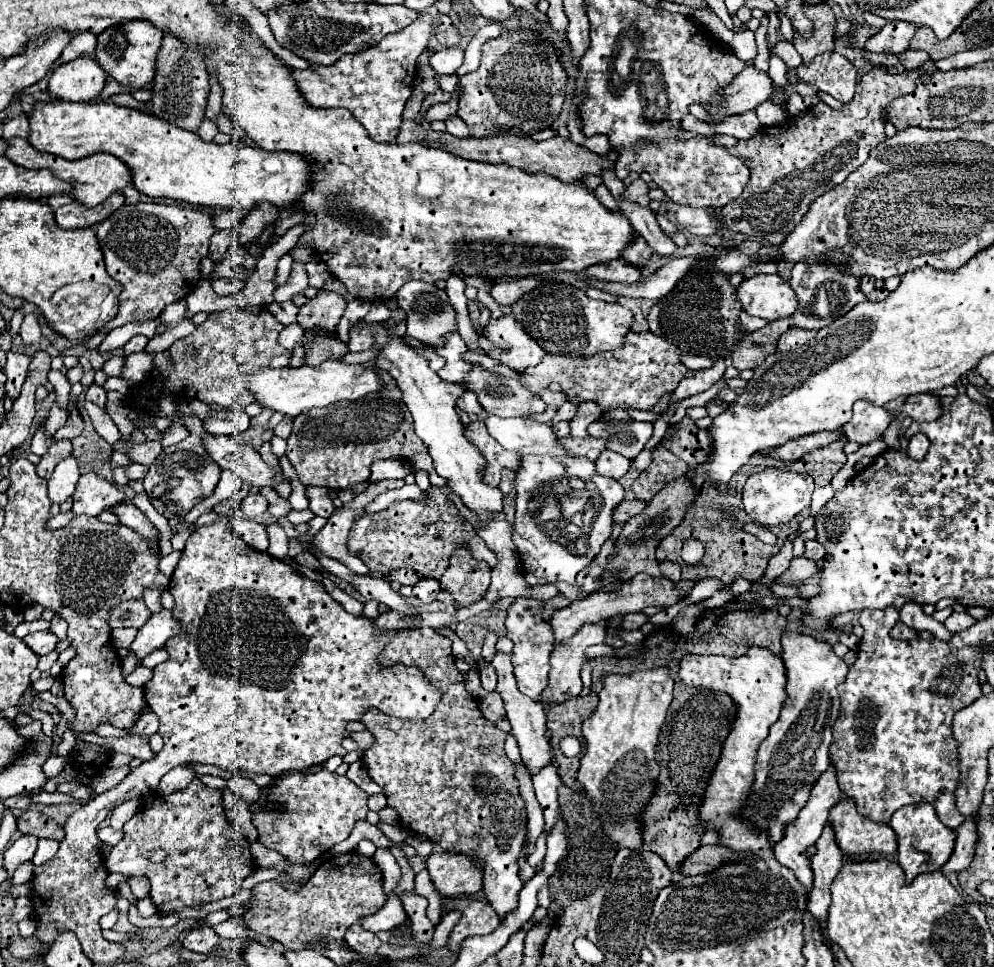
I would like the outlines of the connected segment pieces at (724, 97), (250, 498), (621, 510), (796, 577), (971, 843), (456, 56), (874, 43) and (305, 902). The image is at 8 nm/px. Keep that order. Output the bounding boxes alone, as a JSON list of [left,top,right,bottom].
[[705,67,773,121],[241,493,269,519],[613,499,647,523],[779,557,821,585],[943,817,977,873],[429,47,463,75],[865,21,915,53],[245,851,385,951]]

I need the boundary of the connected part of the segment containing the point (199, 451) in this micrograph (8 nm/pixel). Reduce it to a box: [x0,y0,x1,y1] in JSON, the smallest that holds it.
[145,413,221,521]

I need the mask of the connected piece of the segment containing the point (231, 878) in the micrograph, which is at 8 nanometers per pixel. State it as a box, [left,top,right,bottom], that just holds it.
[105,779,255,913]

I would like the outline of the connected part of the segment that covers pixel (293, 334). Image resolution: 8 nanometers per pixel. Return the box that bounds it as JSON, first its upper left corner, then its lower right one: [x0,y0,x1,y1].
[279,323,303,349]

